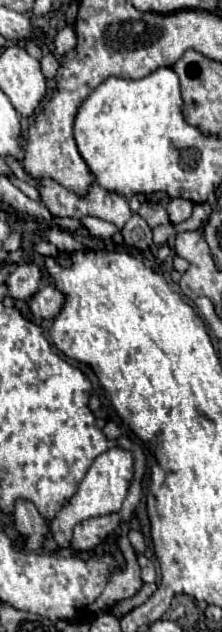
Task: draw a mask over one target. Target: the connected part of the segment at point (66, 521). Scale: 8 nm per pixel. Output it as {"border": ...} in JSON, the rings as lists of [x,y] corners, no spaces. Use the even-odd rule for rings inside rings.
{"border":[[[110,448],[102,456],[98,456],[90,468],[90,472],[84,476],[84,480],[78,486],[78,492],[68,500],[68,504],[60,510],[62,514],[56,514],[51,521],[50,529],[56,544],[60,550],[70,546],[72,540],[72,528],[82,522],[84,518],[94,518],[98,514],[110,514],[118,512],[122,506],[122,500],[126,498],[128,486],[132,478],[132,454],[122,448]]]}

